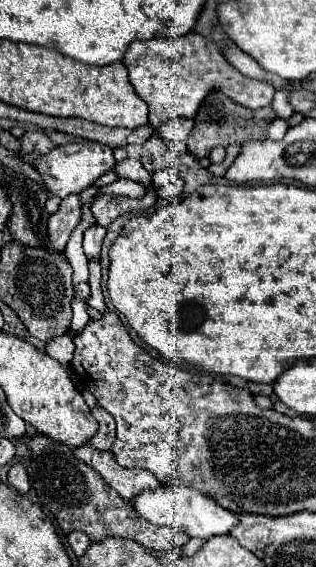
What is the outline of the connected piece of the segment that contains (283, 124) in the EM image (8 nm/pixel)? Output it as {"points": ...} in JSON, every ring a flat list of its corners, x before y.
{"points":[[274,119,274,121,268,123,268,137,274,139,274,141,278,141,278,139,284,137,286,129,288,129,288,121,284,121,284,119]]}

